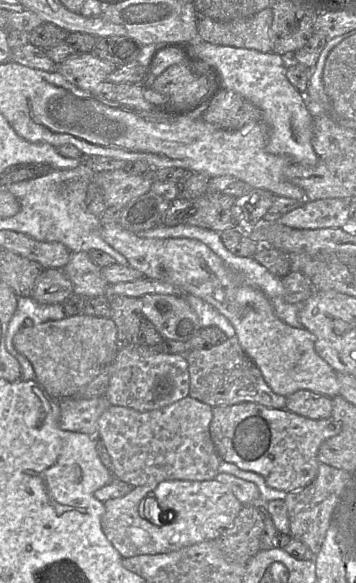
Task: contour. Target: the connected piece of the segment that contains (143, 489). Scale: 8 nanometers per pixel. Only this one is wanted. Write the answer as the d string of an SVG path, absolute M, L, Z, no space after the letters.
M165 480L136 486L123 497L104 502L102 530L123 558L169 553L218 538L232 526L243 504L217 480Z

